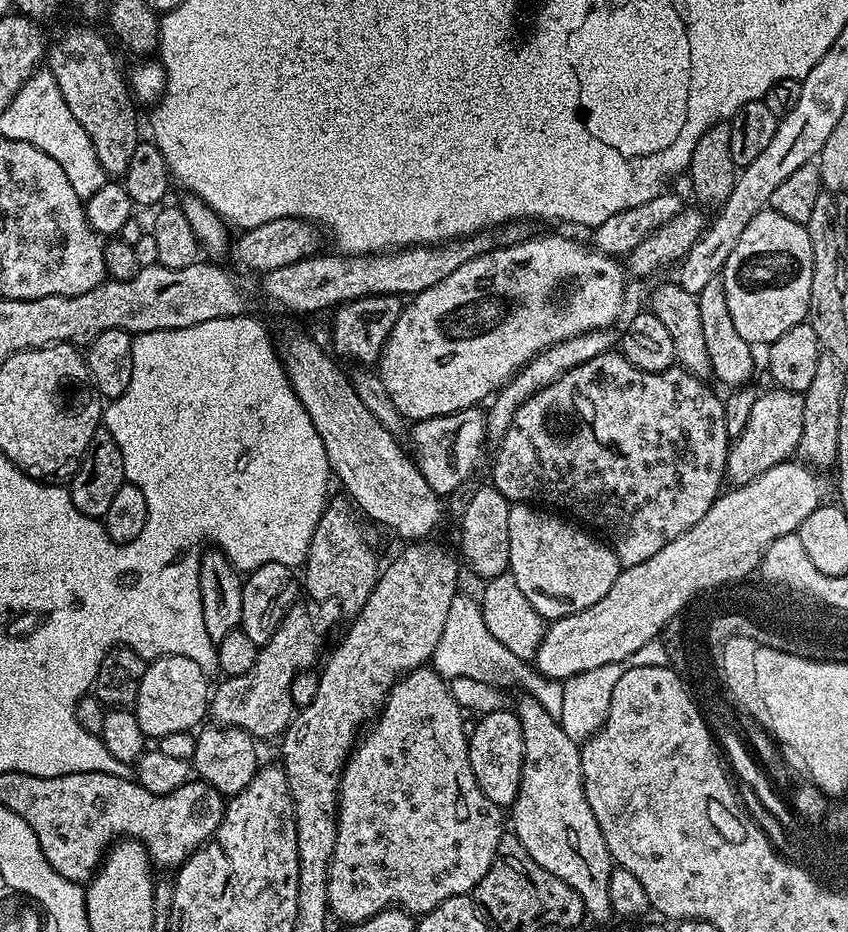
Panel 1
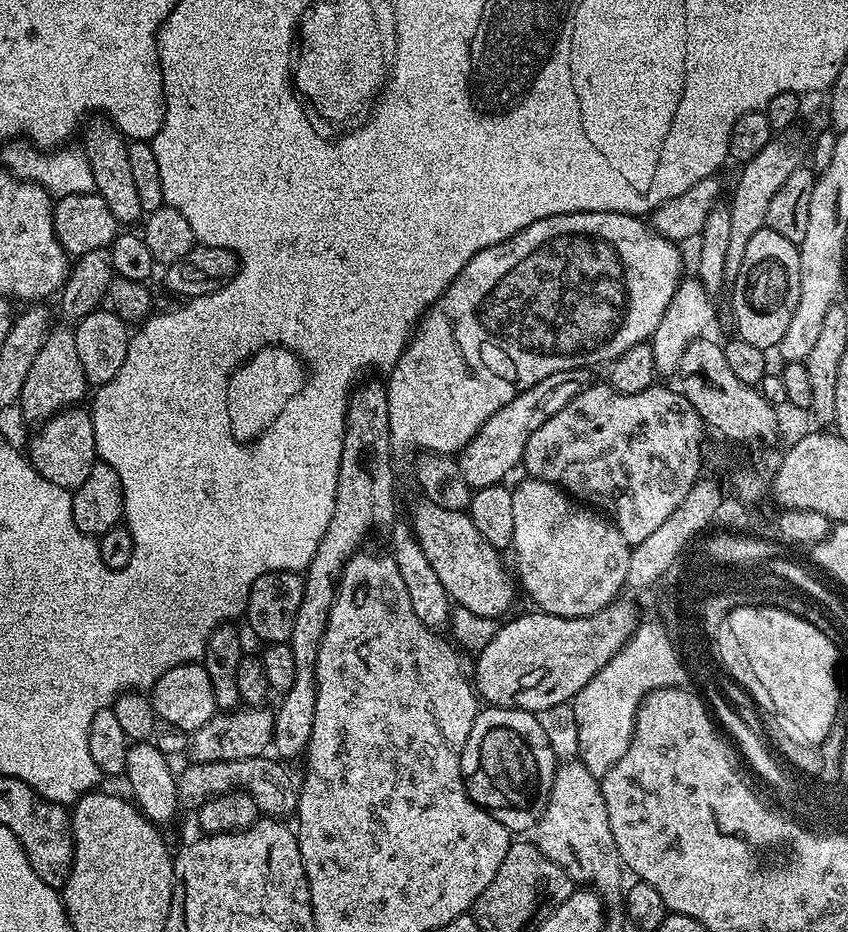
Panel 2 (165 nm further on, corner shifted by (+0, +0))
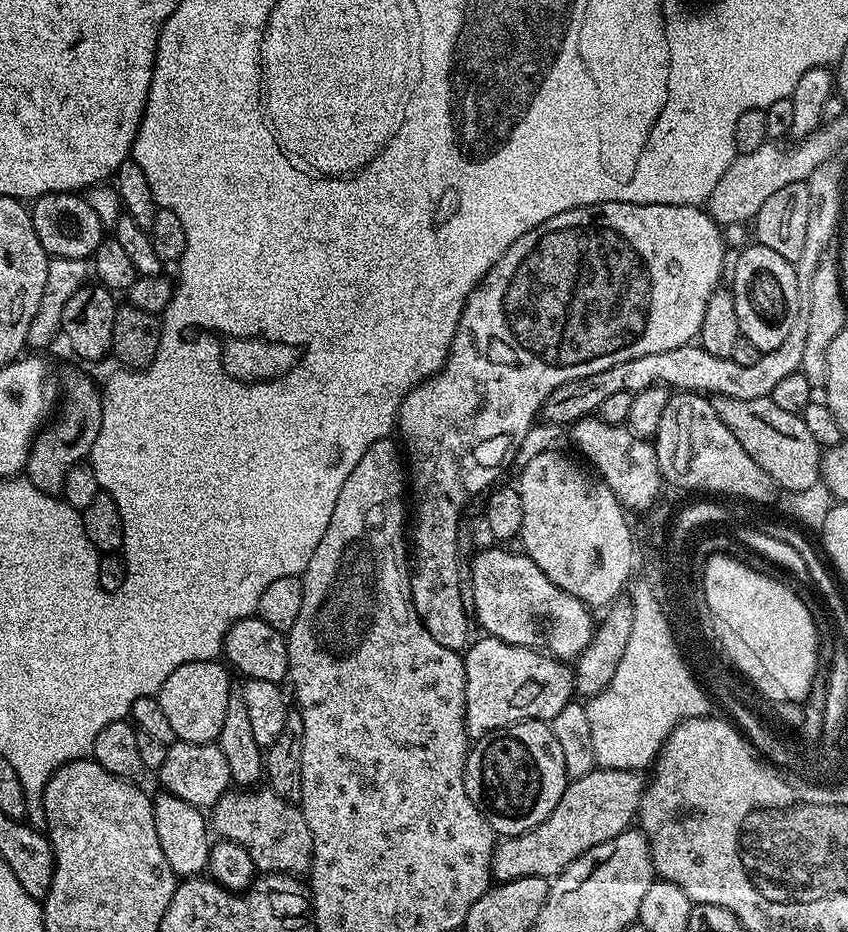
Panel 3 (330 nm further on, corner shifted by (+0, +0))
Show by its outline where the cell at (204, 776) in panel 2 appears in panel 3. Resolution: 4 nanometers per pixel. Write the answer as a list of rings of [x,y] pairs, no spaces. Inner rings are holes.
[[[256,786],[251,790],[225,792],[210,809],[210,824],[217,837],[238,842],[238,846],[248,851],[257,873],[301,874],[312,867],[312,835],[304,811],[274,794],[272,788]]]

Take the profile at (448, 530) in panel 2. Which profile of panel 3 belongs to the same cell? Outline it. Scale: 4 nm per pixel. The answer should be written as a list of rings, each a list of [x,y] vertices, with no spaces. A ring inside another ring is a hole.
[[[502,546],[482,548],[475,555],[470,608],[475,623],[477,620],[487,635],[507,644],[547,652],[561,662],[579,656],[594,635],[594,616],[587,604],[554,586],[526,555],[508,554]]]

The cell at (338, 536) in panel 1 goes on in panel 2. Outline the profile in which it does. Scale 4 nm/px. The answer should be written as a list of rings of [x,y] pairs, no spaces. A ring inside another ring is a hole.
[[[372,380],[369,384],[361,383],[348,398],[348,425],[344,427],[342,444],[342,462],[338,468],[338,490],[334,502],[334,514],[330,518],[330,526],[326,526],[326,534],[322,534],[322,542],[318,542],[318,554],[310,562],[303,573],[304,593],[302,606],[298,606],[298,618],[294,618],[294,630],[288,639],[288,645],[294,654],[294,683],[279,697],[280,705],[274,708],[274,726],[272,727],[271,751],[281,761],[289,762],[295,756],[305,753],[310,742],[310,734],[314,726],[314,706],[318,706],[318,686],[316,685],[316,663],[318,648],[322,642],[322,634],[326,630],[326,622],[330,614],[330,606],[336,597],[336,585],[349,558],[361,551],[364,536],[368,536],[377,528],[384,534],[391,533],[393,524],[397,523],[396,508],[392,505],[392,491],[396,488],[396,476],[392,473],[392,435],[390,434],[390,414],[388,413],[388,390],[383,383]]]

